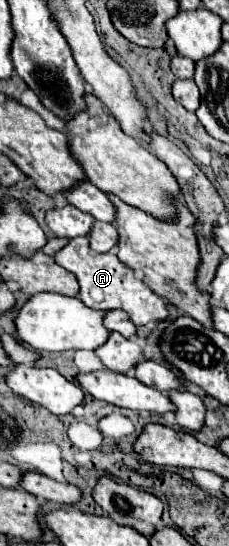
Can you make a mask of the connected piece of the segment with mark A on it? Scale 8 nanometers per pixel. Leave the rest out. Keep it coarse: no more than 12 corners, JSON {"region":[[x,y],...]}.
{"region":[[88,237],[54,255],[76,275],[90,309],[122,309],[134,325],[168,319],[168,307],[114,253]]}

